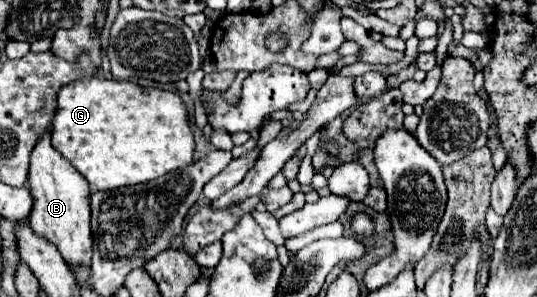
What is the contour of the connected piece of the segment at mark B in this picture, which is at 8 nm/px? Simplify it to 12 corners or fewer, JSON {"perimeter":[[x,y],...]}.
{"perimeter":[[50,145],[30,155],[30,227],[90,267],[90,187]]}

